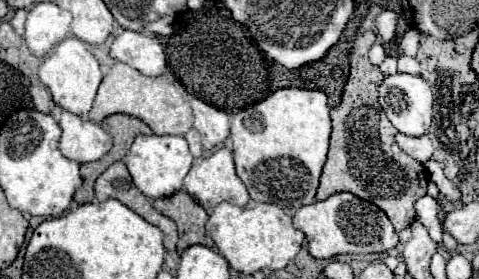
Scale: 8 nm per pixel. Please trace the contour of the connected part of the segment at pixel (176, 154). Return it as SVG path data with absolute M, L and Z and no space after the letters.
M136 136L130 152L124 156L124 164L132 176L134 186L148 198L166 198L182 190L182 180L192 166L192 154L184 136Z

